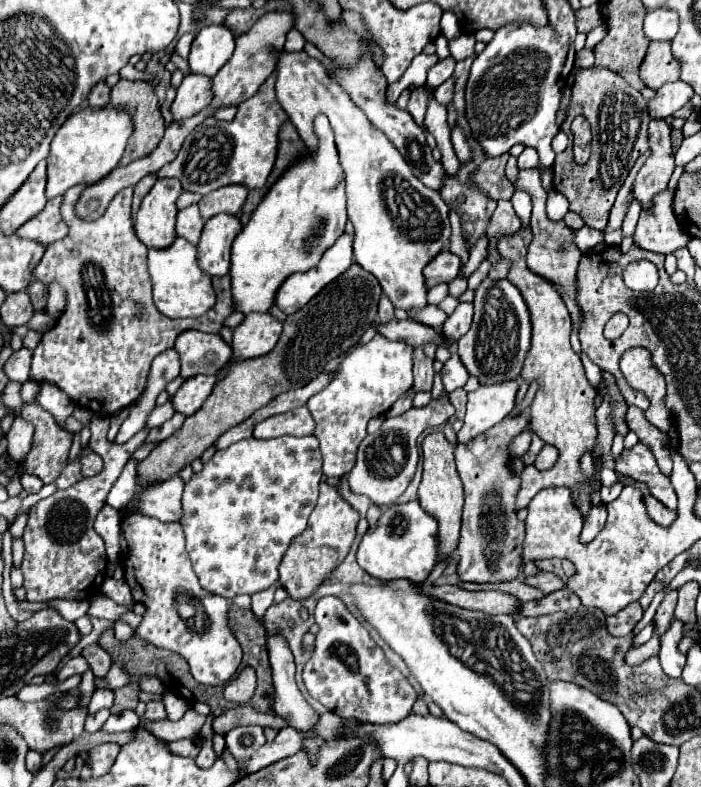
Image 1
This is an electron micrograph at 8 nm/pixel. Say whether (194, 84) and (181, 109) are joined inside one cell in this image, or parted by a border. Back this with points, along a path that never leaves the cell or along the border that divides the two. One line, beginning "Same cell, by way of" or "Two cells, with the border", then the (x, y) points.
Same cell, by way of (188, 95)

